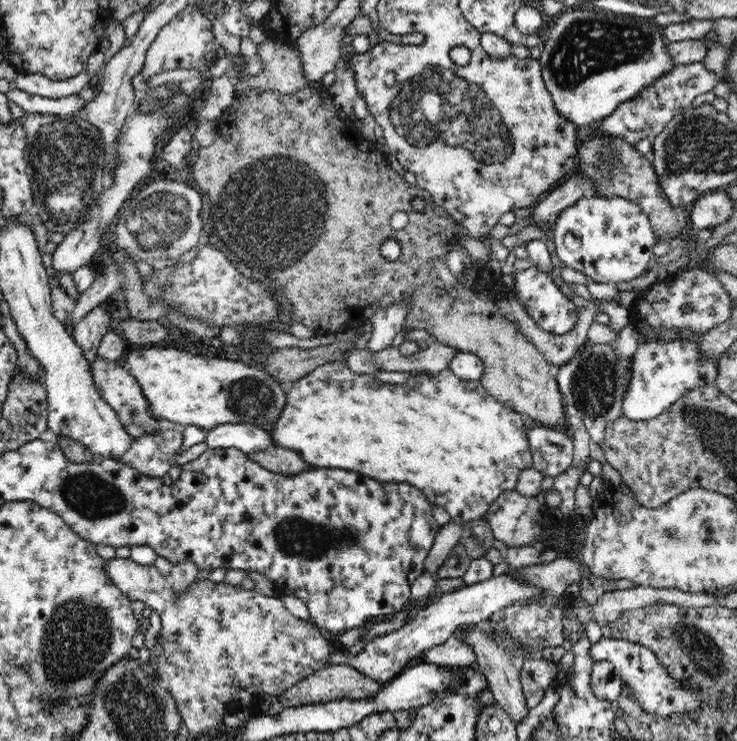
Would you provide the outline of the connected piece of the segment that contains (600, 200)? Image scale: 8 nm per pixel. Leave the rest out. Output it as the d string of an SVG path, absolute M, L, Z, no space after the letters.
M592 195L568 206L553 230L556 254L568 268L585 274L597 283L630 282L640 276L653 256L653 227L638 204L624 198Z

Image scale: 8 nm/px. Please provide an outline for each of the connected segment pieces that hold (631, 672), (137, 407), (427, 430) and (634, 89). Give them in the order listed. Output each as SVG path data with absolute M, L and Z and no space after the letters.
M612 637L600 638L590 645L590 656L594 662L608 661L621 674L625 686L631 689L631 696L641 704L642 711L662 719L675 718L686 713L698 712L708 699L702 695L702 689L689 686L687 682L674 680L669 672L659 663L657 656L646 646Z
M98 355L92 367L92 373L95 387L98 389L100 396L116 411L120 422L132 438L138 438L144 433L157 433L173 425L166 420L156 420L151 416L149 404L141 386L129 370L117 366L114 362L107 362Z
M333 362L315 368L310 374L297 381L284 383L284 389L286 397L284 412L273 422L271 427L268 427L274 446L294 450L308 464L318 466L318 468L344 468L344 470L352 470L352 472L362 472L362 474L366 474L374 480L380 480L380 482L411 484L422 490L433 505L445 508L451 516L450 522L452 523L464 525L471 520L486 519L486 512L490 504L502 492L514 490L521 472L533 466L527 429L520 417L521 414L490 396L479 380L462 380L450 368L439 373L418 372L415 376L410 375L404 384L388 384L373 377L371 373L358 374L352 372L343 362Z
M569 9L562 13L550 30L538 59L544 85L560 116L568 120L568 123L574 123L578 129L597 125L610 116L620 104L634 99L634 96L638 96L644 88L652 86L660 76L666 76L666 72L671 71L676 64L665 47L668 41L662 28L650 18L612 12L571 12Z

